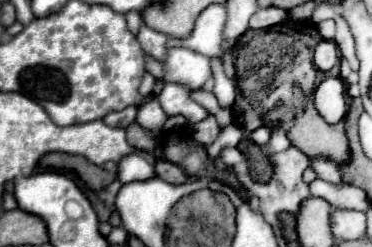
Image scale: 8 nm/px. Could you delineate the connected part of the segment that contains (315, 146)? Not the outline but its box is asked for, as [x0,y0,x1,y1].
[285,101,347,165]

